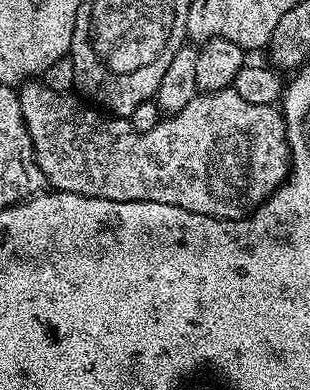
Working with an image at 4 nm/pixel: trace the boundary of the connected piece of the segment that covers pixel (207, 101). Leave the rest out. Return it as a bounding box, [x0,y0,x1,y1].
[18,79,291,221]

